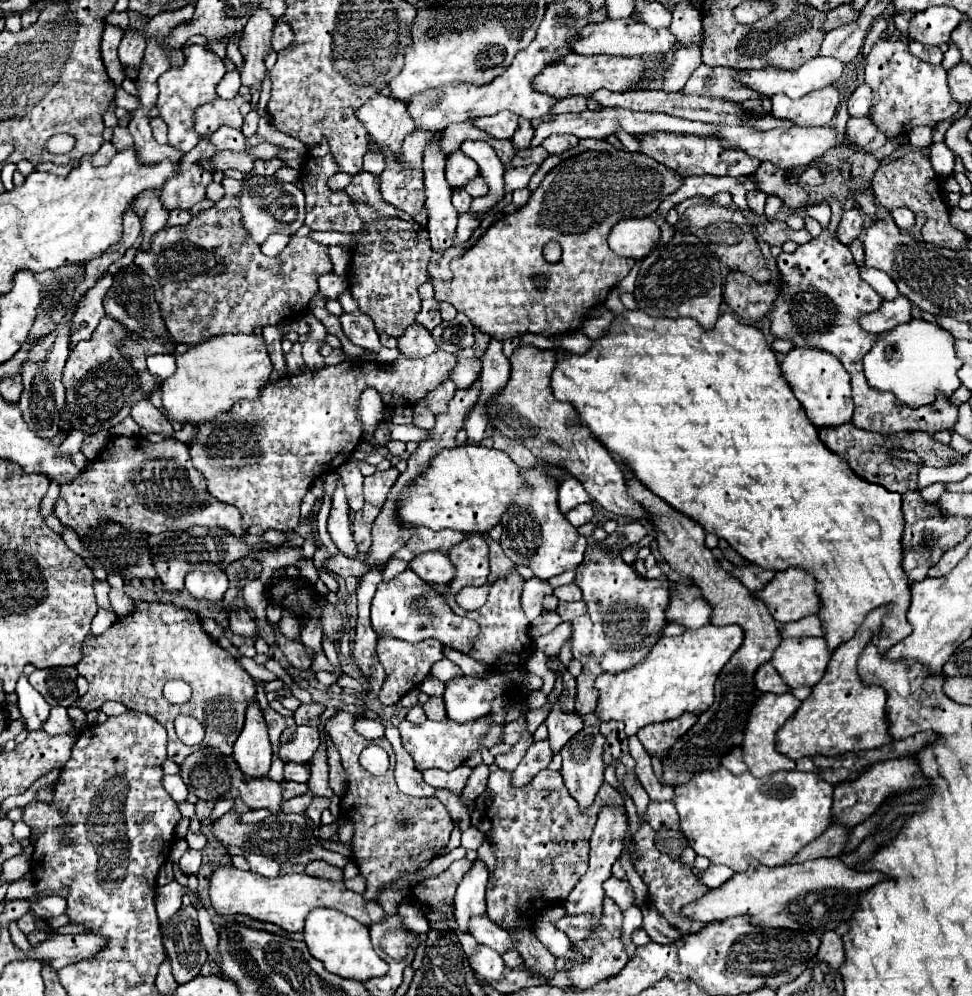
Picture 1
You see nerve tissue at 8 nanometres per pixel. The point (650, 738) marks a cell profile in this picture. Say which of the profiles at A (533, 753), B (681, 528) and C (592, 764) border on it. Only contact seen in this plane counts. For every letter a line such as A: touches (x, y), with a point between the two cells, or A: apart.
A: apart
B: touches (680, 737)
C: apart

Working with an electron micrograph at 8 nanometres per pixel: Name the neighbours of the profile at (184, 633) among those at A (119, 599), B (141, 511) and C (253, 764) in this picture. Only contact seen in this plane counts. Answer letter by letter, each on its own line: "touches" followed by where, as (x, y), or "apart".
A: touches (130, 612)
B: apart
C: touches (242, 726)

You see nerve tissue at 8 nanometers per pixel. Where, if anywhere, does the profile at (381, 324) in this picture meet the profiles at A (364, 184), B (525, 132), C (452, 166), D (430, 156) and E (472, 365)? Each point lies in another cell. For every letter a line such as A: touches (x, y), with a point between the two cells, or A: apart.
A: touches (373, 209)
B: apart
C: apart
D: touches (428, 239)
E: apart

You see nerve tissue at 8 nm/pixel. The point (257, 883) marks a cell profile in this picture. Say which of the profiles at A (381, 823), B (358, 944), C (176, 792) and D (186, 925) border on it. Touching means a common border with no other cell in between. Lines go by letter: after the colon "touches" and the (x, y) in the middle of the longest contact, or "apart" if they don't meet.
A: touches (368, 899)
B: touches (334, 909)
C: apart
D: apart

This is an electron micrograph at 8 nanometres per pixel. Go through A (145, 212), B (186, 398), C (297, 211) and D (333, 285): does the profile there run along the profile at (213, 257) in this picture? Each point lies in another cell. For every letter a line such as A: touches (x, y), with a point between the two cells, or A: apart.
A: touches (151, 239)
B: touches (221, 335)
C: touches (241, 217)
D: touches (320, 276)

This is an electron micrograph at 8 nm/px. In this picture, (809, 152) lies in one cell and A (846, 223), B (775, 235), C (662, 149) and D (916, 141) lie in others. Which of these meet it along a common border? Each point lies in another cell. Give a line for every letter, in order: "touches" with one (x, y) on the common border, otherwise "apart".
A: apart
B: apart
C: touches (736, 147)
D: apart

